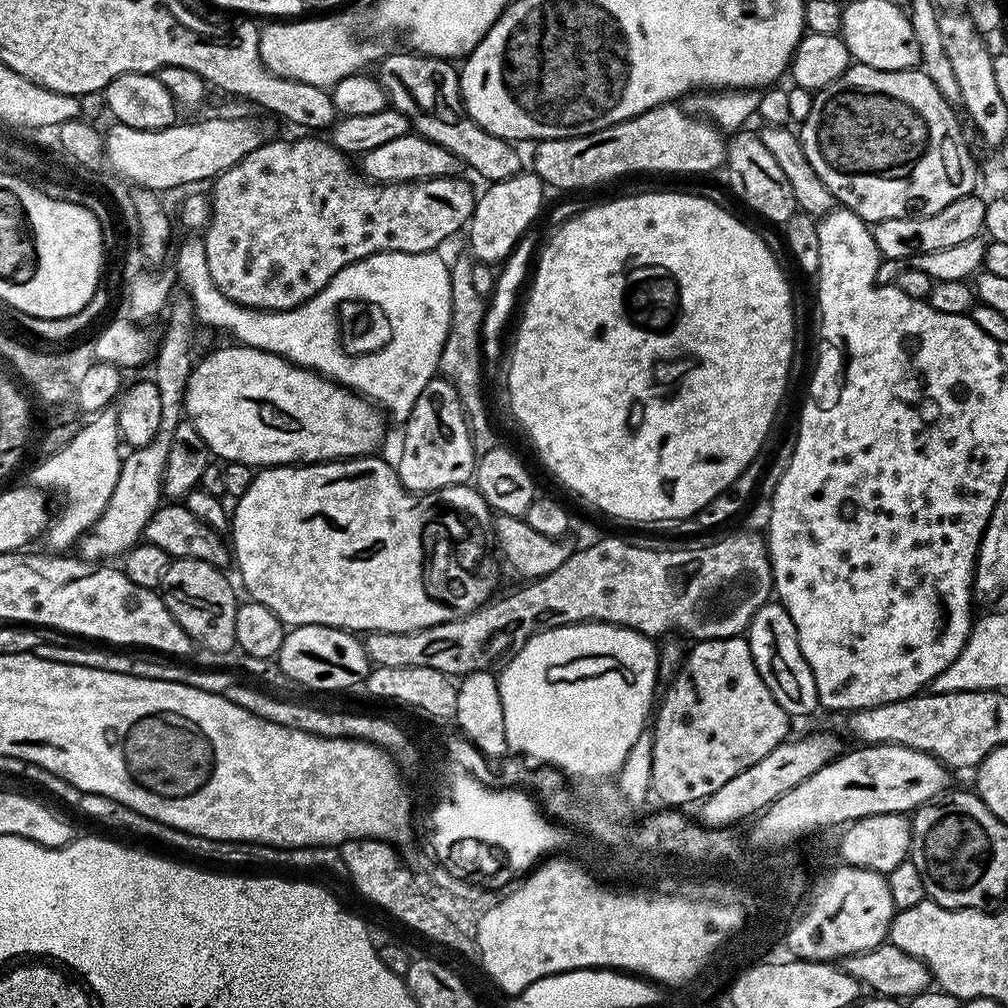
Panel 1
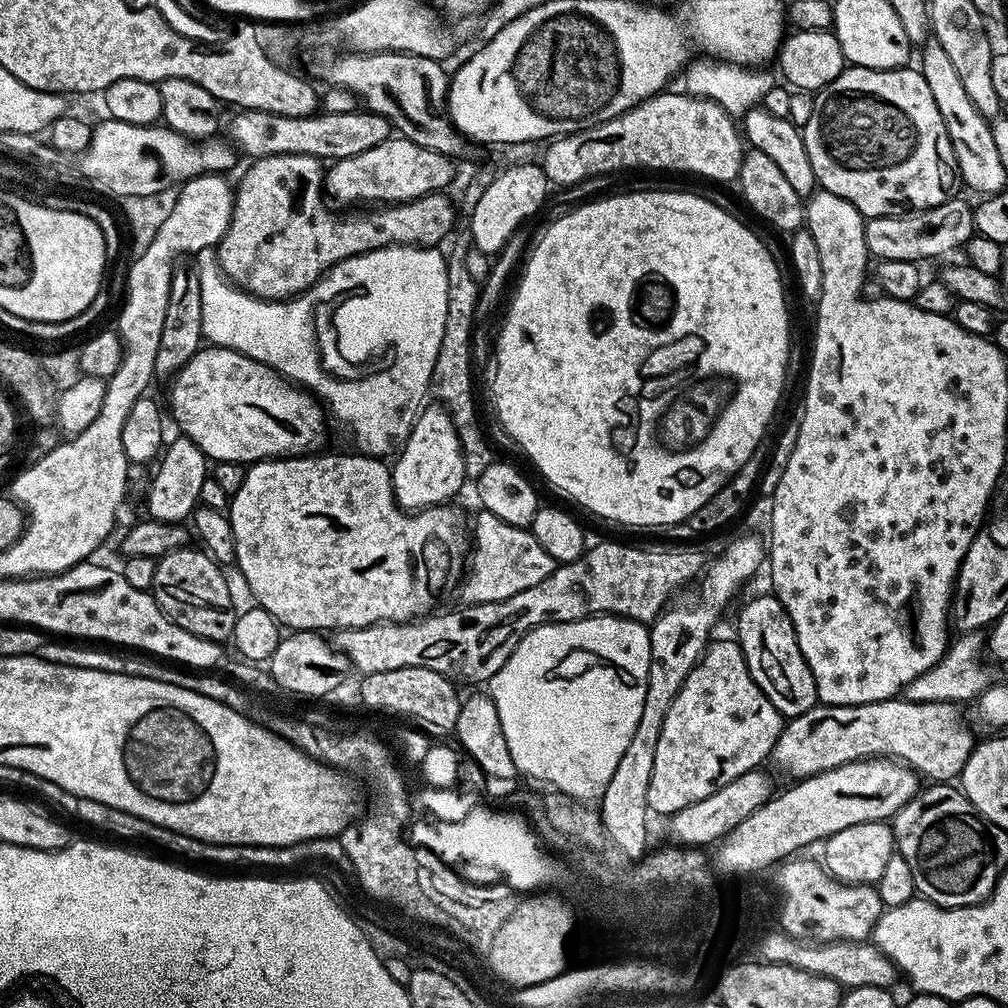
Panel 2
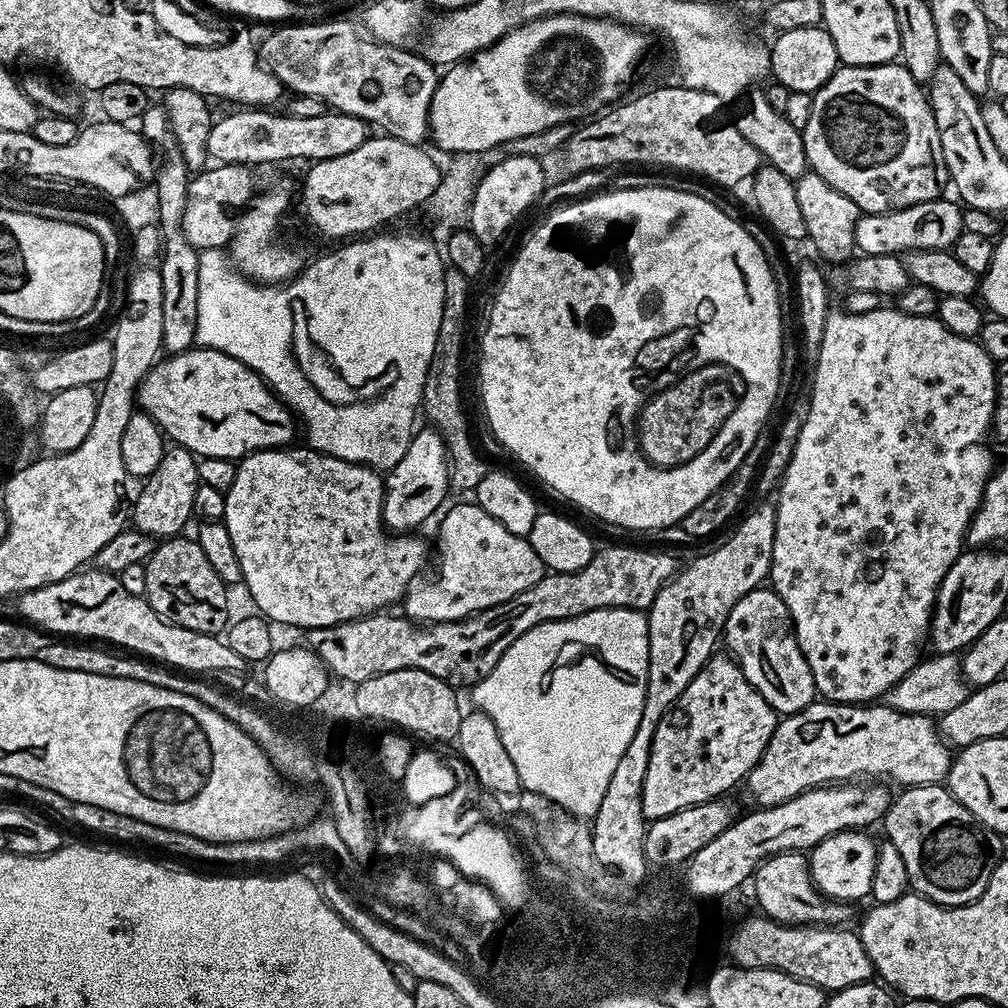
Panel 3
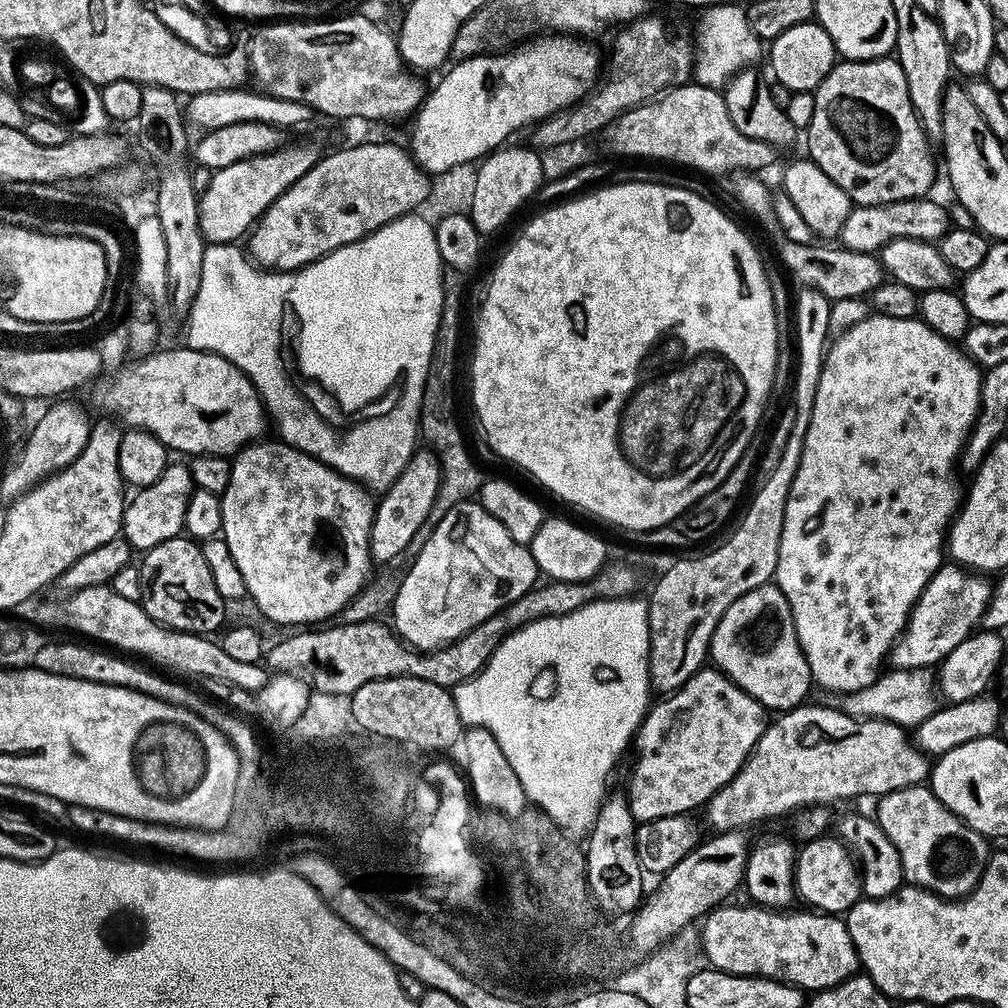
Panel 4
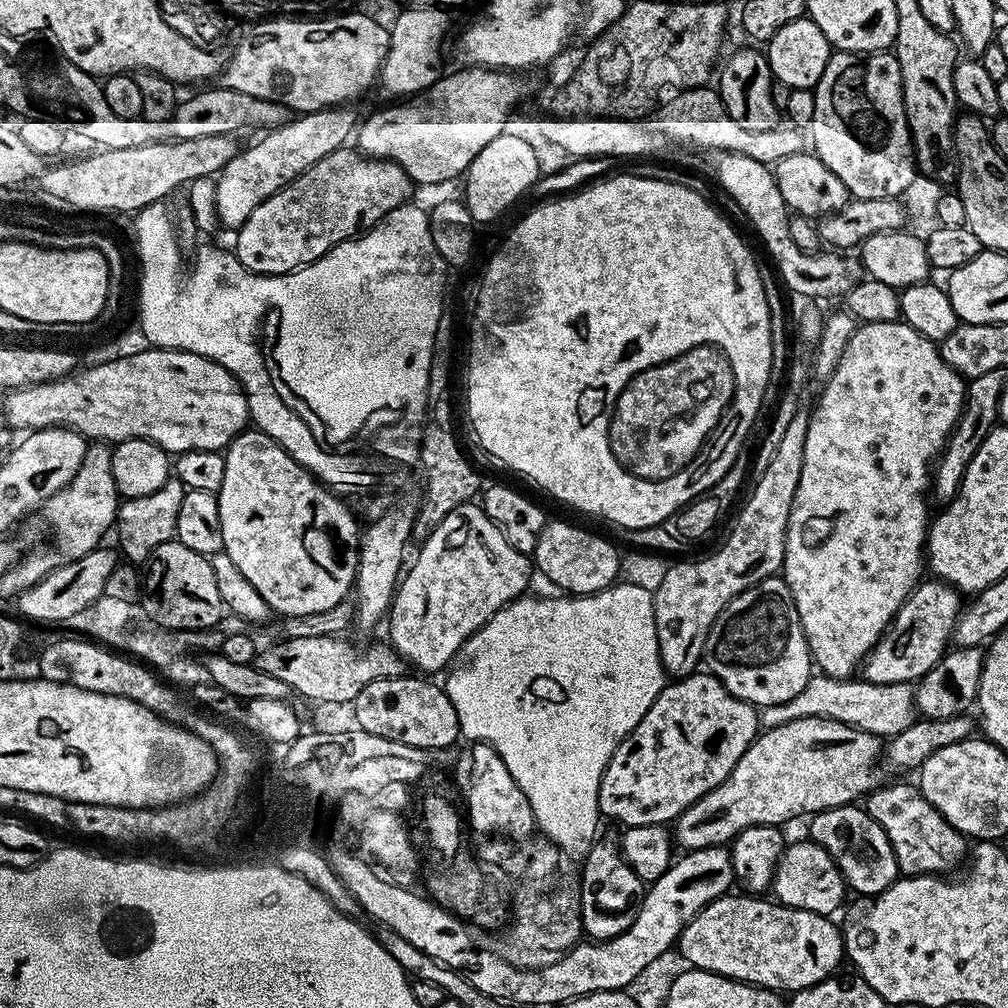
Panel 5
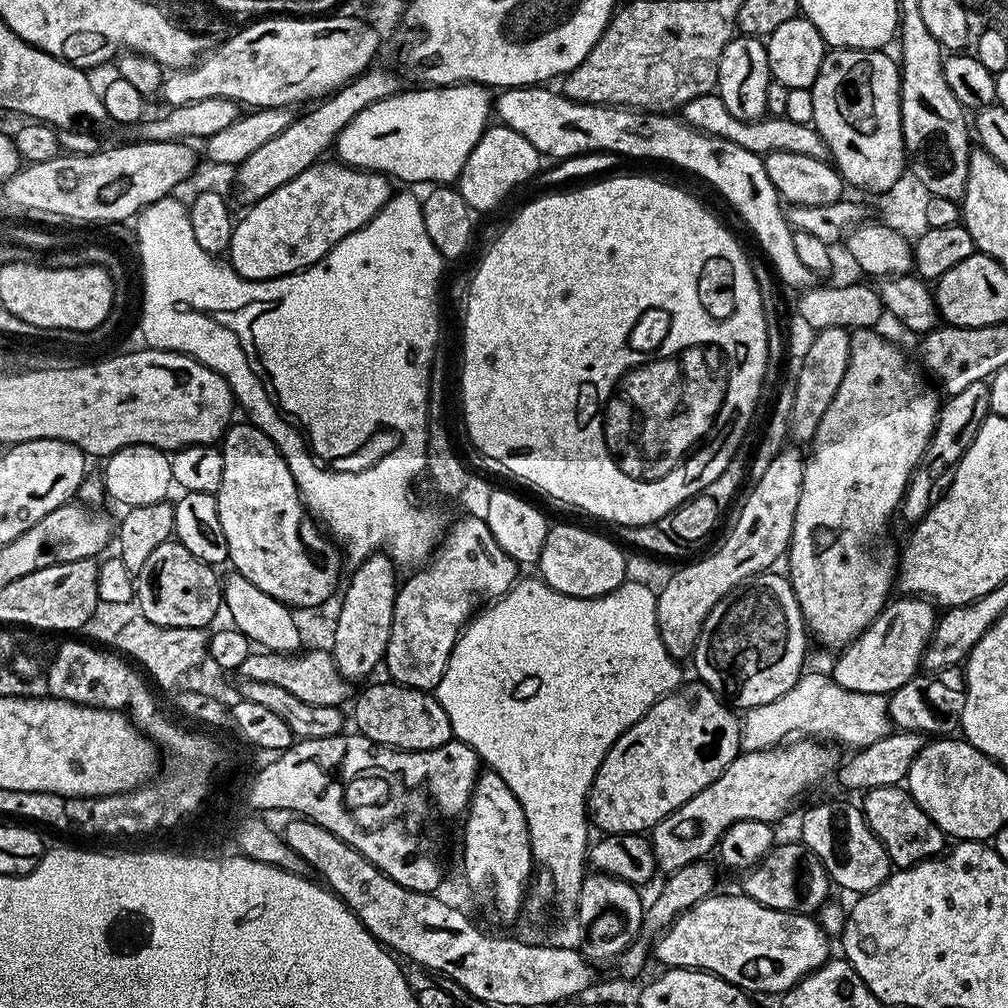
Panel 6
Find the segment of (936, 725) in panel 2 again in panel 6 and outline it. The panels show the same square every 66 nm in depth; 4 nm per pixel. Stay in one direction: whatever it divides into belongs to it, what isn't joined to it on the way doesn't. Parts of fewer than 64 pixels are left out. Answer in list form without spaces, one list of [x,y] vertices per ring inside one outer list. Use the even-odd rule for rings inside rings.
[[[796,738],[760,752],[741,751],[734,762],[730,762],[730,766],[726,766],[726,770],[722,770],[722,774],[718,774],[710,786],[706,786],[706,790],[698,790],[690,802],[678,806],[678,810],[650,829],[650,843],[656,856],[657,869],[661,873],[671,874],[682,866],[703,861],[707,857],[704,855],[719,845],[722,834],[734,822],[772,824],[782,819],[803,792],[810,791],[827,776],[829,779],[838,764],[835,750],[835,747],[816,738]]]

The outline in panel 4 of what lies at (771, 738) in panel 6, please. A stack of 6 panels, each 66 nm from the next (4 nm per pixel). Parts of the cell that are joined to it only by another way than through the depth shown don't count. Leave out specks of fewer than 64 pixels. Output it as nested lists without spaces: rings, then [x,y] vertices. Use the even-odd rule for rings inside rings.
[[[927,668],[888,670],[879,680],[866,686],[866,690],[845,692],[839,700],[840,711],[856,717],[857,720],[889,720],[905,730],[912,730],[926,718],[930,718],[930,714],[936,712],[938,680]]]

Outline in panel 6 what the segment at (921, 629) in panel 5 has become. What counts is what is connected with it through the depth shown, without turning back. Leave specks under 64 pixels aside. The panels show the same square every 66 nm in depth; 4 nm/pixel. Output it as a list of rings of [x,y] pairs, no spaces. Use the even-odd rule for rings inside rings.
[[[907,594],[899,598],[885,604],[867,630],[837,655],[840,657],[830,669],[830,675],[838,686],[862,694],[888,696],[906,686],[921,671],[924,647],[936,629],[938,612],[931,600]]]

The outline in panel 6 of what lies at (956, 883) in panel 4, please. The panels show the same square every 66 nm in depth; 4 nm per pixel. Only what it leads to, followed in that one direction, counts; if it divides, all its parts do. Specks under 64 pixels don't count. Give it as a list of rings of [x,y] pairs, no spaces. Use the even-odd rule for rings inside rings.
[[[903,787],[871,788],[863,793],[862,800],[862,811],[870,830],[874,830],[882,846],[886,846],[886,854],[897,869],[912,868],[918,862],[945,851],[944,832],[919,808]]]

